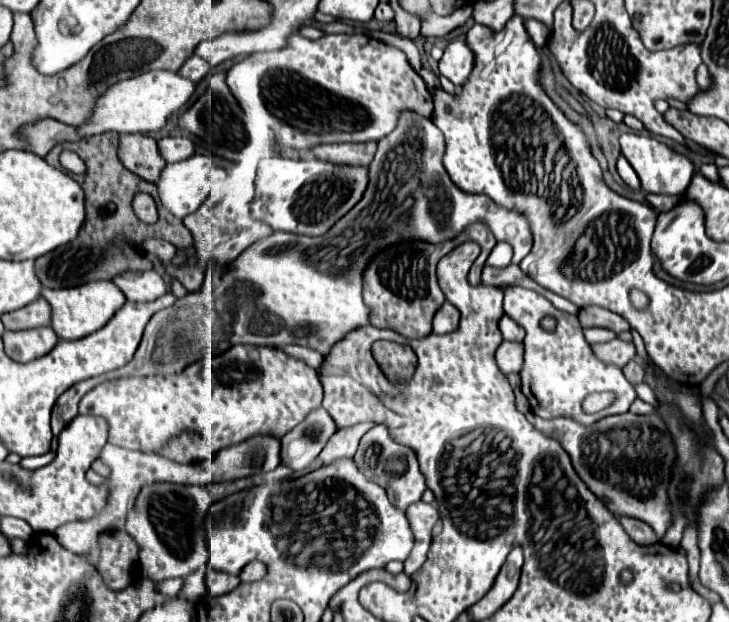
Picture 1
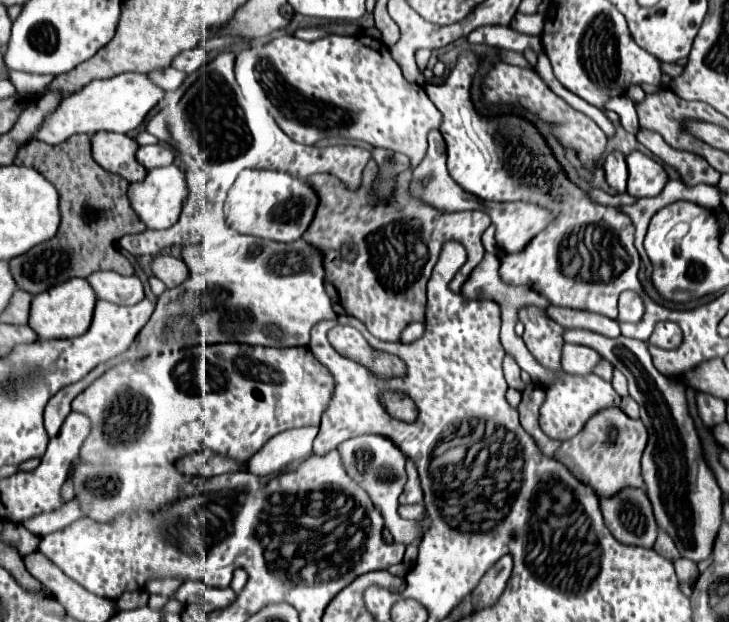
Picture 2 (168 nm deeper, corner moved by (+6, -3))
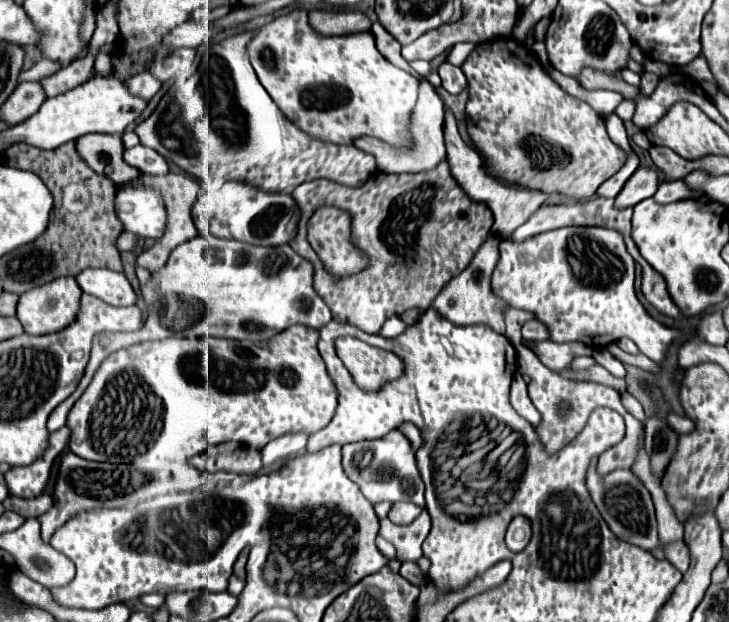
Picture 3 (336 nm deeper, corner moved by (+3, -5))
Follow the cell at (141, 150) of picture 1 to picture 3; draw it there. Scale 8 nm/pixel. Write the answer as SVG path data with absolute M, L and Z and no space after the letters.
M89 133L77 139L77 151L83 155L87 165L97 171L105 173L109 179L113 179L117 185L131 183L139 179L139 171L125 163L123 159L123 141L119 135L99 135Z

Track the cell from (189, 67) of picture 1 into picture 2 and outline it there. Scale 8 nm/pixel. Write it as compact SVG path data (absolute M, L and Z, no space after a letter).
M168 67L168 69L158 69L158 71L148 73L148 79L150 79L152 83L156 83L156 85L158 85L160 89L164 89L164 91L176 89L176 87L184 81L184 77L186 77L186 73L180 73L180 71L176 71L176 69L172 69L172 67Z

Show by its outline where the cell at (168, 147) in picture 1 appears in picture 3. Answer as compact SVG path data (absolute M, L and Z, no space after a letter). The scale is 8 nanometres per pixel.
M137 145L137 147L125 149L123 157L125 157L125 161L129 165L137 167L141 173L149 173L149 175L165 175L165 173L169 173L167 159L161 157L157 151L153 151L151 147Z

